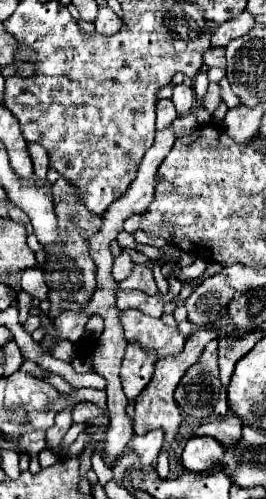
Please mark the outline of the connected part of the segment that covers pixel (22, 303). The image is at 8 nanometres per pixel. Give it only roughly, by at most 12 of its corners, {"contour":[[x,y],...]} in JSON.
{"contour":[[25,291],[17,295],[19,323],[29,317],[31,295]]}

